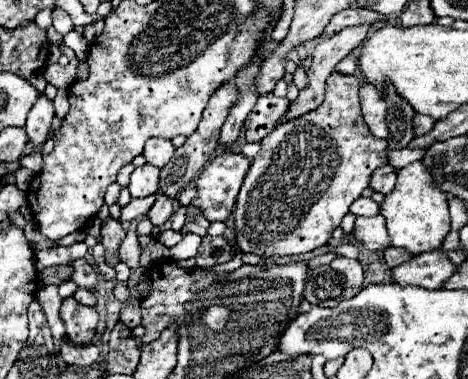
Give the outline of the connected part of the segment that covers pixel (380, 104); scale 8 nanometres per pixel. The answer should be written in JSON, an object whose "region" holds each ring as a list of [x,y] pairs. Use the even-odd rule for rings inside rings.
{"region":[[[363,84],[359,90],[365,124],[371,134],[387,140],[389,150],[407,148],[413,140],[413,116],[415,110],[395,94],[391,86],[379,92],[373,84]]]}

